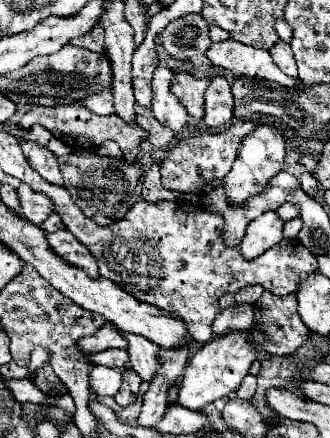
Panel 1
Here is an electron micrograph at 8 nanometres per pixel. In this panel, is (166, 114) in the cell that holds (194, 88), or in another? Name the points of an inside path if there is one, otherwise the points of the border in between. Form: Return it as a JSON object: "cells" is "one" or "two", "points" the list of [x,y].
{"cells":"two","points":[[173,74],[173,79],[170,81],[169,86],[170,91],[184,105],[190,119]]}

